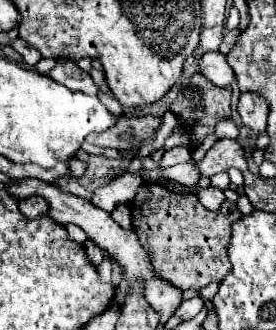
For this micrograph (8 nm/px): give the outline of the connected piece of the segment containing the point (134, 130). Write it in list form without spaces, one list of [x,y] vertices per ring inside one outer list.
[[[147,115],[143,119],[127,119],[111,129],[111,139],[99,139],[97,133],[89,135],[87,141],[97,147],[109,147],[117,151],[135,151],[143,143],[153,143],[163,117]]]

